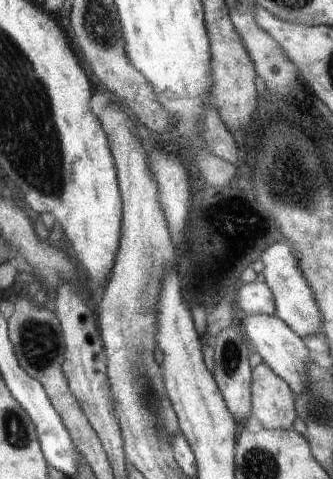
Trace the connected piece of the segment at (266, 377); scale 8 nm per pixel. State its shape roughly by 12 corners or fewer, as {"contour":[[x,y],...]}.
{"contour":[[265,363],[253,368],[251,411],[266,430],[293,428],[289,386]]}

